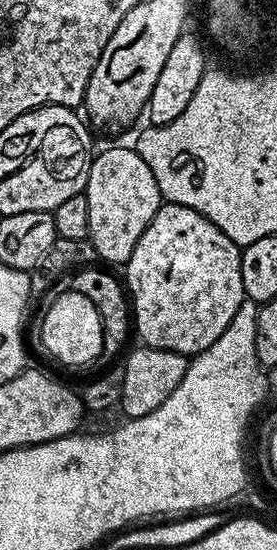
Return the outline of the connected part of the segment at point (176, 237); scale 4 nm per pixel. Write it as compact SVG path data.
M160 204L157 215L145 227L125 266L125 285L133 306L133 329L144 346L194 355L205 351L229 327L244 301L241 283L240 246L235 245L209 219L189 207Z

